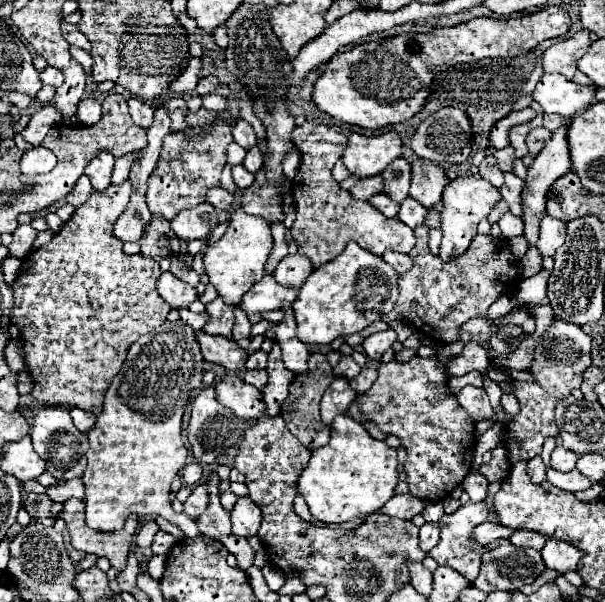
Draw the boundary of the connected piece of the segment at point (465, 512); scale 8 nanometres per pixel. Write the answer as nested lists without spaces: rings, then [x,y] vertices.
[[[468,502],[466,506],[458,508],[454,514],[450,514],[450,516],[444,514],[442,520],[440,520],[440,530],[442,530],[440,542],[438,542],[438,546],[434,546],[428,554],[430,554],[440,566],[448,566],[448,568],[460,572],[462,576],[466,576],[470,582],[474,582],[474,576],[478,576],[480,556],[482,556],[482,552],[484,552],[484,546],[478,548],[478,544],[474,544],[474,540],[470,540],[470,532],[474,530],[474,526],[486,522],[486,520],[488,520],[488,514],[490,514],[490,510],[488,510],[488,506],[486,506],[486,502],[476,502],[476,504]]]

